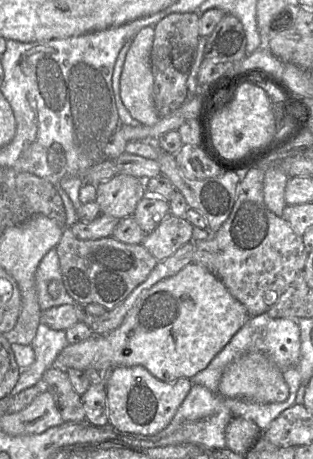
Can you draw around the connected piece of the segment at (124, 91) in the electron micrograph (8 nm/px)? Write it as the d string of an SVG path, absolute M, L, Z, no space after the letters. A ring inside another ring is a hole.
M147 26L140 29L132 38L120 77L120 95L123 104L134 119L146 126L153 126L160 120L154 103L154 75L151 66L154 34L154 26Z

